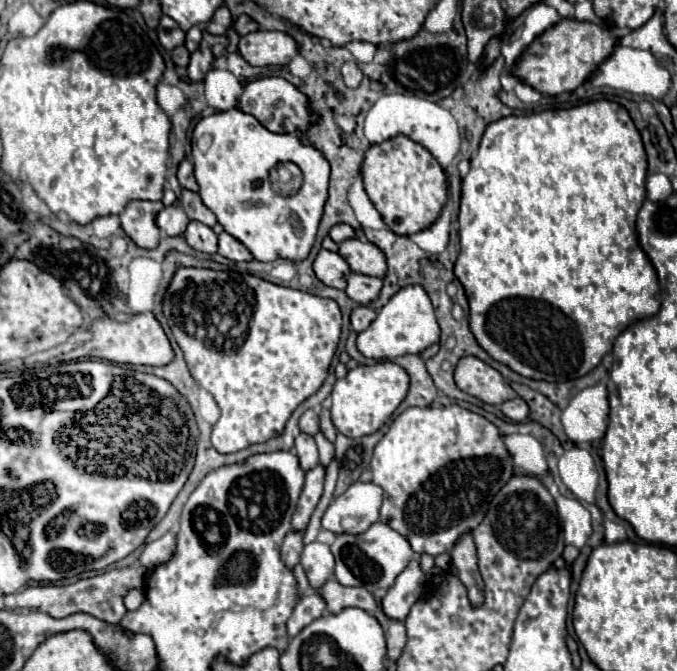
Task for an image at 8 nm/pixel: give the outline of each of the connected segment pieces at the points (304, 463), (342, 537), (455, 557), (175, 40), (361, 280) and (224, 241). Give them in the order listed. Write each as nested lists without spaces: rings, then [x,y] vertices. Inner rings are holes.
[[[299,434],[295,438],[295,454],[299,456],[299,462],[301,462],[301,468],[307,472],[311,468],[315,468],[319,464],[319,454],[317,454],[317,444],[313,440],[313,436],[309,434]]]
[[[375,522],[363,534],[339,534],[331,544],[331,552],[335,556],[335,578],[343,586],[361,586],[369,592],[379,588],[389,590],[395,584],[395,578],[407,568],[407,562],[415,556],[407,538],[383,522]]]
[[[465,534],[459,540],[459,544],[451,550],[451,560],[453,560],[455,576],[467,588],[471,606],[481,606],[485,600],[485,586],[477,568],[477,552],[475,552],[475,542],[471,534]]]
[[[163,16],[159,26],[157,26],[157,34],[159,34],[159,42],[165,50],[173,50],[181,44],[185,44],[185,32],[179,28],[179,24],[169,18],[169,16]]]
[[[351,274],[347,278],[347,296],[357,302],[357,304],[363,304],[367,306],[369,302],[373,302],[379,292],[383,288],[383,280],[381,278],[373,278],[373,276],[367,276],[367,274]]]
[[[227,232],[219,234],[219,254],[225,256],[225,258],[229,258],[229,260],[235,260],[235,262],[253,260],[253,254],[237,238],[233,238]]]

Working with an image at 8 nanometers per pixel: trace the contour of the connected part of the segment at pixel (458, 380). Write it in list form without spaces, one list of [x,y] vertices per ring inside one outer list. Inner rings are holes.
[[[475,356],[459,360],[455,368],[455,384],[463,392],[495,406],[517,396],[509,382],[495,368],[491,368],[489,364]]]

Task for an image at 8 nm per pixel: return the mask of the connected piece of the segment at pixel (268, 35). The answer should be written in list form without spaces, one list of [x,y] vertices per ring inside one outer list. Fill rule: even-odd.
[[[259,30],[241,36],[239,54],[251,66],[285,66],[299,54],[299,46],[287,32]]]

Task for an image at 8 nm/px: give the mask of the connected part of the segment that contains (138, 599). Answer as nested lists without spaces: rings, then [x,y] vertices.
[[[135,588],[135,590],[129,590],[129,592],[127,592],[124,603],[127,610],[135,610],[142,604],[143,600],[145,600],[145,592]]]

